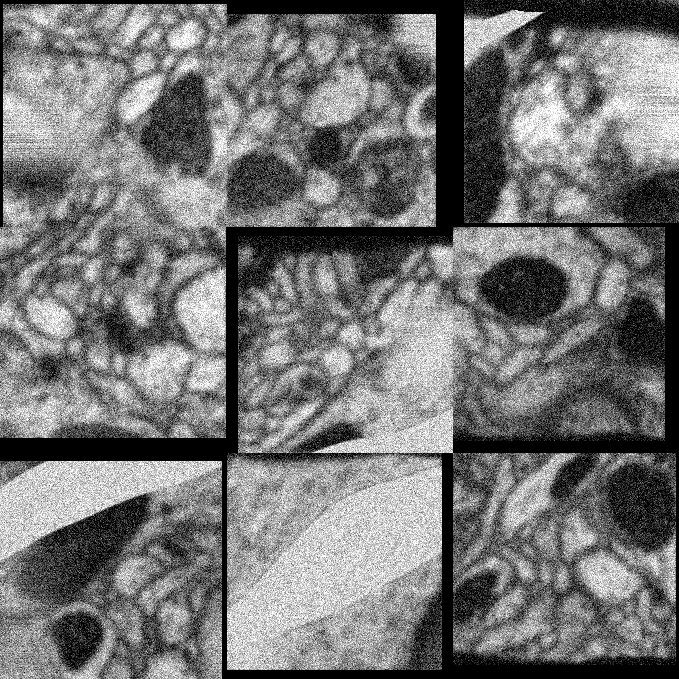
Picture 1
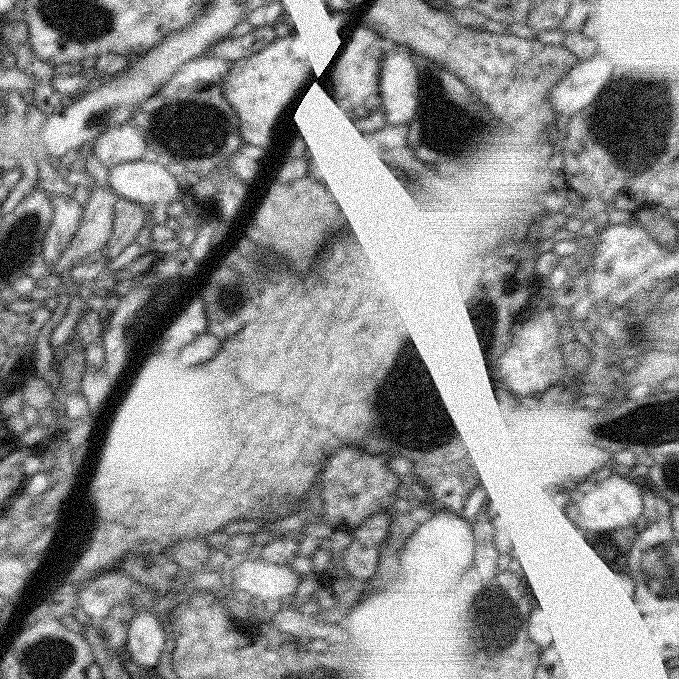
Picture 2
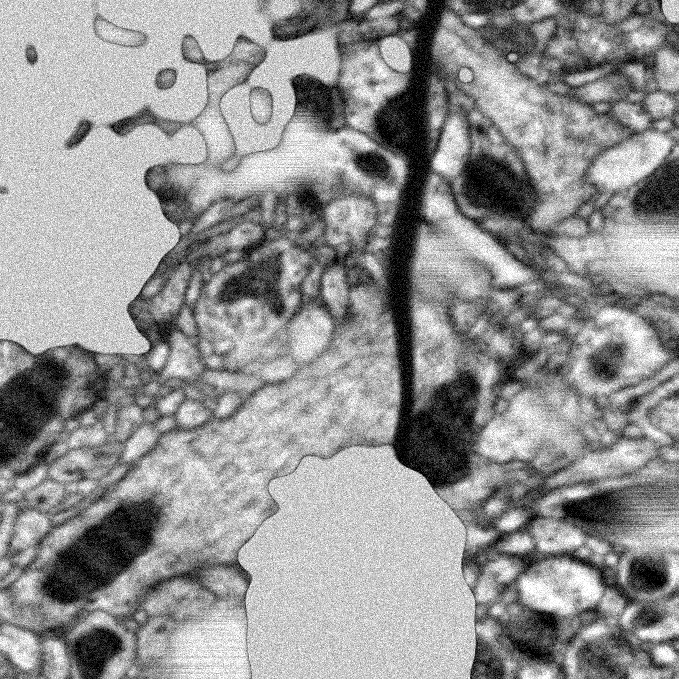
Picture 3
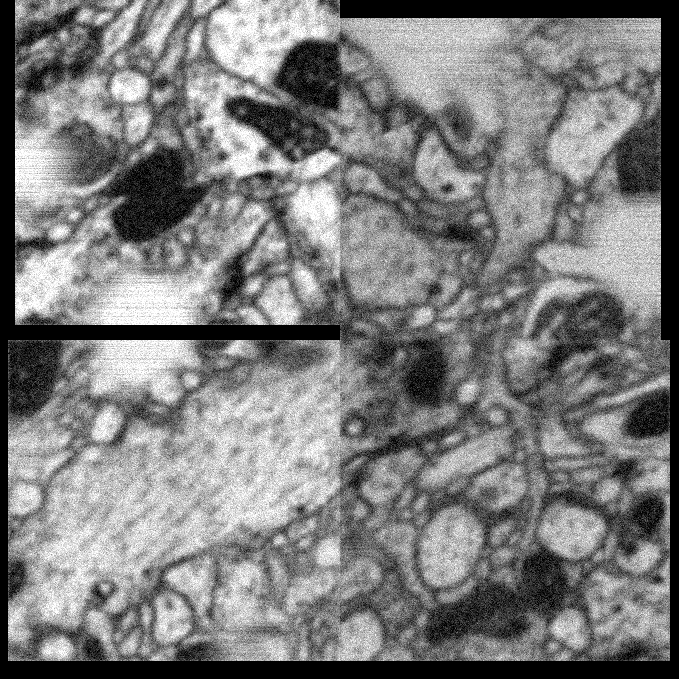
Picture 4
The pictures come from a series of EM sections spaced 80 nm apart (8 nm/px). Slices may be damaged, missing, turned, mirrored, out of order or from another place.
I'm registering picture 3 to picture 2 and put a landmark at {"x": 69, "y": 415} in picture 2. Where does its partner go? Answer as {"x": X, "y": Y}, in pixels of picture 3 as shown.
{"x": 152, "y": 367}

